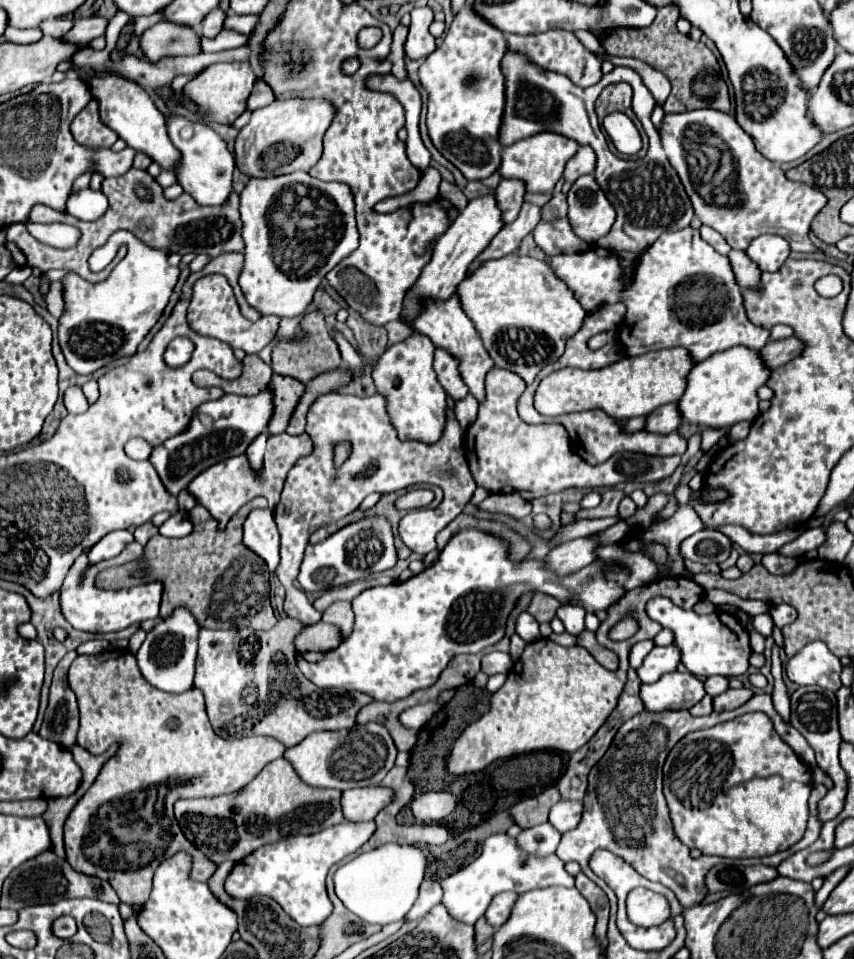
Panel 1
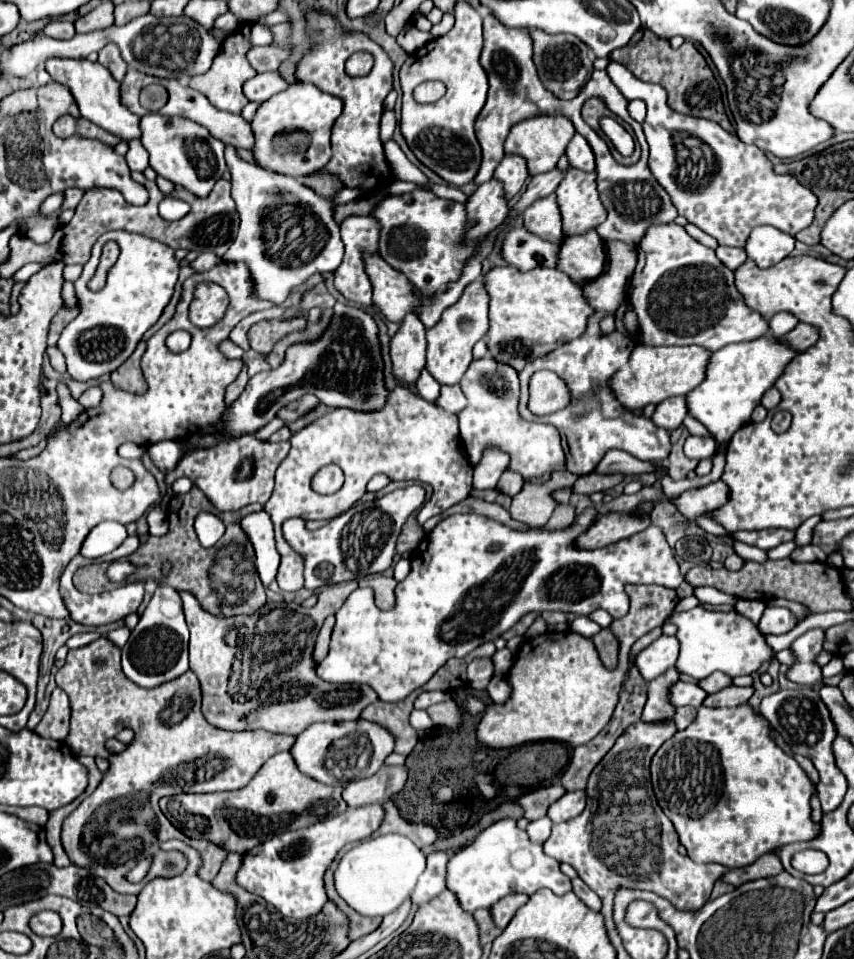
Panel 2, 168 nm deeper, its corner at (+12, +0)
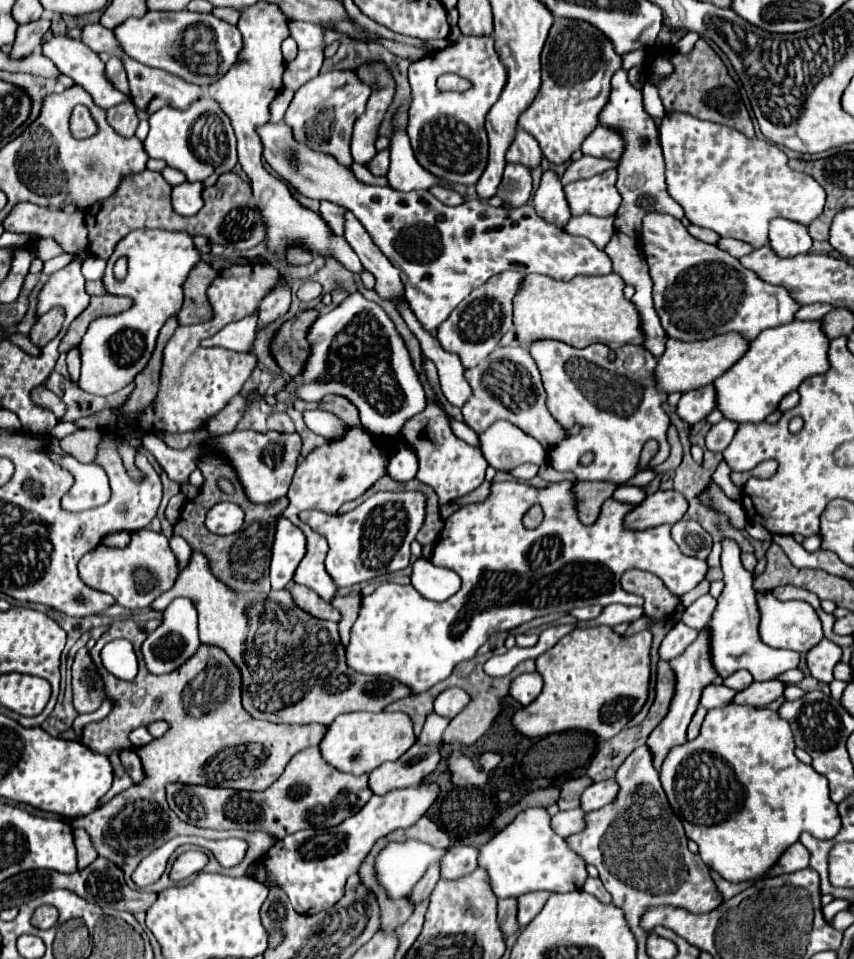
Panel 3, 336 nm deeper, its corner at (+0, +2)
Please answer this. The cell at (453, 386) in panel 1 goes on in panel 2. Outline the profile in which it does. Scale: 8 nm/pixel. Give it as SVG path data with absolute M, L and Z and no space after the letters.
M477 279L477 281L473 281L465 287L465 293L459 297L457 305L451 305L449 309L445 309L441 321L433 329L427 329L427 369L441 385L457 385L461 381L463 373L467 371L469 363L473 361L473 345L481 337L485 337L487 331L489 331L487 311L489 311L489 295L485 293L483 279Z

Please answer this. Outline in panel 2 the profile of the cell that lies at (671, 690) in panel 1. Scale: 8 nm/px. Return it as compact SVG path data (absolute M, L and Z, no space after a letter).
M677 681L671 687L671 703L675 707L691 705L691 707L701 707L705 701L707 693L697 685L697 683L687 683L687 681Z

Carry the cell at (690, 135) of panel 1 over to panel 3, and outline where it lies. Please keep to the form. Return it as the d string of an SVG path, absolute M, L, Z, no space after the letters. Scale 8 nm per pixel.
M667 111L661 121L661 147L669 195L683 207L685 217L693 225L713 229L721 237L739 239L759 249L767 245L767 227L771 219L783 217L807 227L825 207L825 189L811 175L793 171L787 165L787 155L777 149L777 145L761 139L747 139L743 133L727 125L703 121L687 113Z

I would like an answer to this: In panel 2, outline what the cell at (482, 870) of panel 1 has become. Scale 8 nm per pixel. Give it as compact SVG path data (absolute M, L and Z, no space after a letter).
M501 819L501 821L493 823L491 827L487 827L485 831L481 831L471 845L467 845L465 849L461 849L457 855L453 855L449 859L449 865L447 865L447 887L457 895L461 907L465 911L473 913L475 909L481 909L481 907L487 907L487 909L493 907L501 897L511 895L511 893L533 895L537 889L551 889L557 895L565 895L565 893L571 891L571 879L561 873L559 863L555 859L551 859L551 857L547 857L543 853L543 845L533 843L529 839L529 835L525 833L525 829L517 827L515 819Z

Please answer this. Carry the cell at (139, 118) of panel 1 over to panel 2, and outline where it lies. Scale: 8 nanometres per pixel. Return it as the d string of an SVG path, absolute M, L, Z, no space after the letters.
M57 57L57 59L45 61L45 69L53 81L69 87L69 91L73 93L73 97L79 105L79 111L85 119L93 121L95 125L101 125L105 131L109 131L125 141L141 137L139 117L133 115L125 105L121 105L121 97L119 97L121 83L117 83L113 79L113 75L103 65L93 63L89 59L61 59L61 57Z

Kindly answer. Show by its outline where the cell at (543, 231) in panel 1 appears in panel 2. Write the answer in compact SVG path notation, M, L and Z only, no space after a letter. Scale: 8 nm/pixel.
M551 193L549 197L537 199L537 203L529 205L523 211L523 221L525 221L525 227L531 233L537 233L541 239L551 241L551 243L563 241L561 215L555 201L555 193Z

